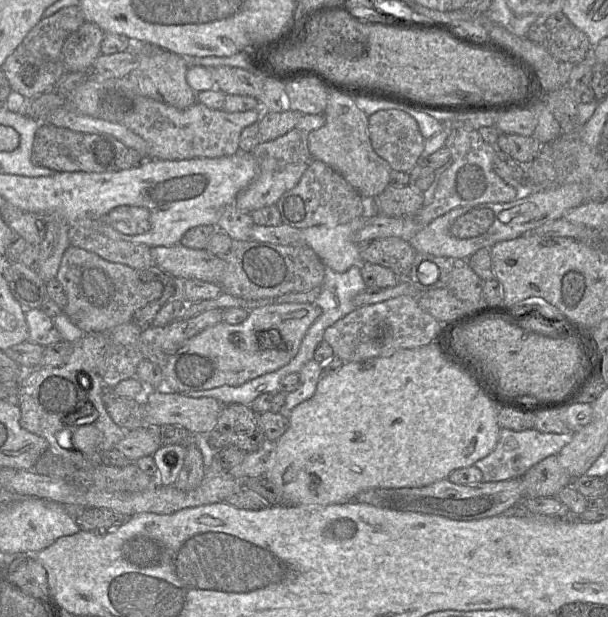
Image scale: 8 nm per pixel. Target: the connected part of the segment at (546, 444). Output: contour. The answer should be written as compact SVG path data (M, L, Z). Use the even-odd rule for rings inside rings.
M501 428L499 440L493 452L478 460L474 466L481 470L483 481L498 482L513 478L521 478L532 466L543 459L557 455L561 449L569 444L574 432L563 434L542 433L535 428L524 431L513 431Z

